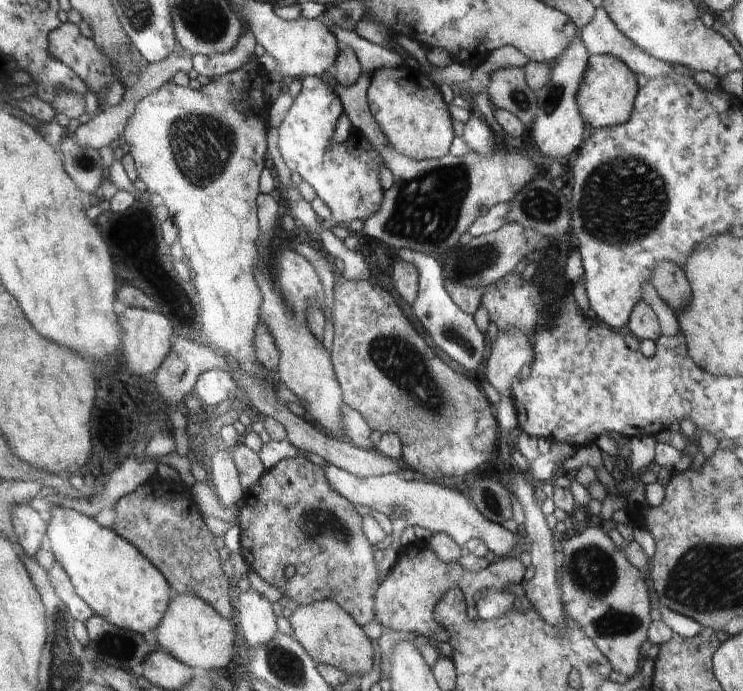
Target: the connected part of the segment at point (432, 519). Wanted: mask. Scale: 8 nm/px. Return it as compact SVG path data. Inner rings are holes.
M327 464L322 468L326 472L327 482L330 482L330 486L341 495L345 495L351 503L367 506L386 514L392 521L391 535L396 542L406 526L423 526L432 533L446 533L463 549L471 538L479 538L485 542L489 552L499 558L517 555L522 549L516 543L512 531L486 518L456 488L428 482L420 477L407 481L402 479L398 473L362 478L334 465Z

